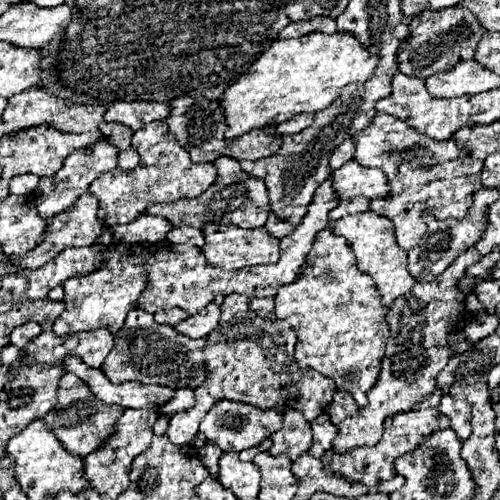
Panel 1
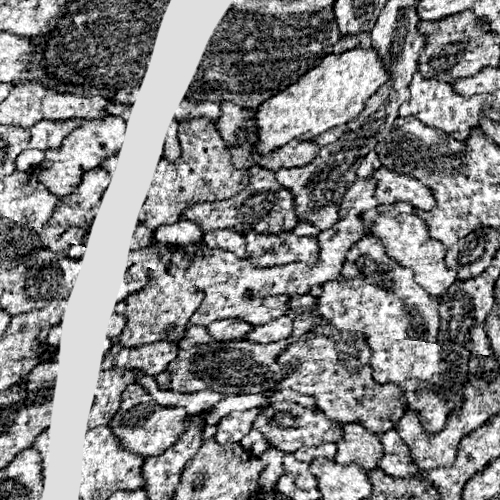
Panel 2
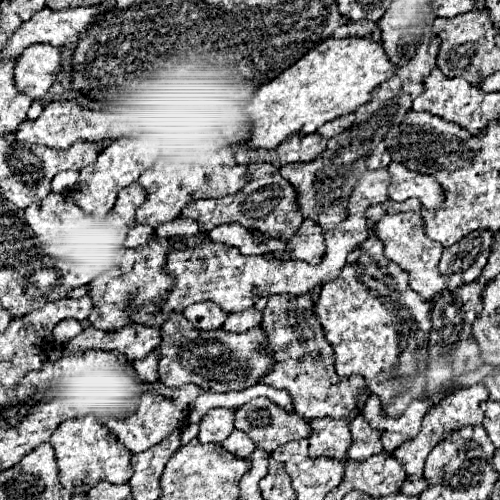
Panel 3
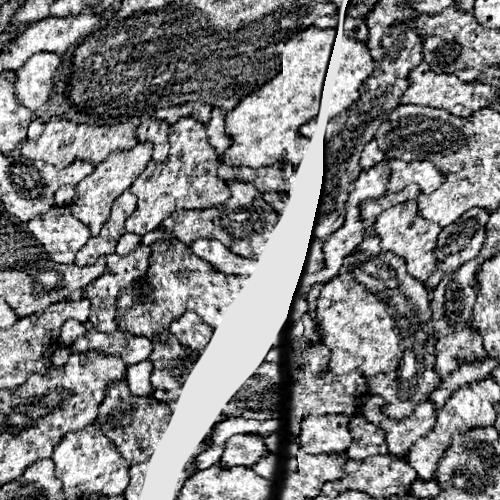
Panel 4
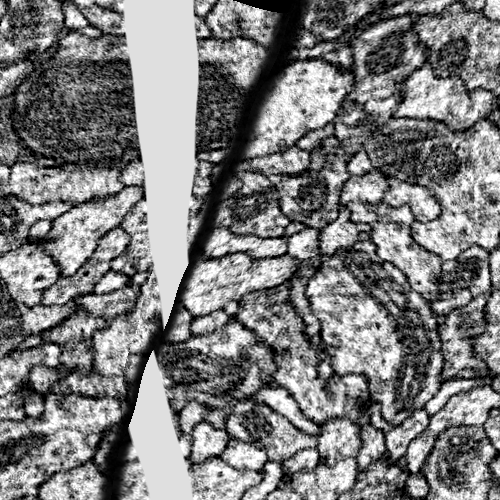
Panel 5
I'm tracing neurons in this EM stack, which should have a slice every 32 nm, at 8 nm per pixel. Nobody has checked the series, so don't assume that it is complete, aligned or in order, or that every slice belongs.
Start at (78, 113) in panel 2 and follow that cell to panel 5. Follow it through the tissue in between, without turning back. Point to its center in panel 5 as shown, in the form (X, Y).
(38, 185)

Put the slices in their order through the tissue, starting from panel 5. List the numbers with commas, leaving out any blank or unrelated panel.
5, 4, 3, 2, 1

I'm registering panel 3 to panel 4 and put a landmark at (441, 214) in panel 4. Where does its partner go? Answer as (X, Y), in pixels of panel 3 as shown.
(444, 236)

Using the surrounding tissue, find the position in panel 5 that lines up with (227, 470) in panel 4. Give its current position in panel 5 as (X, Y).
(201, 461)

